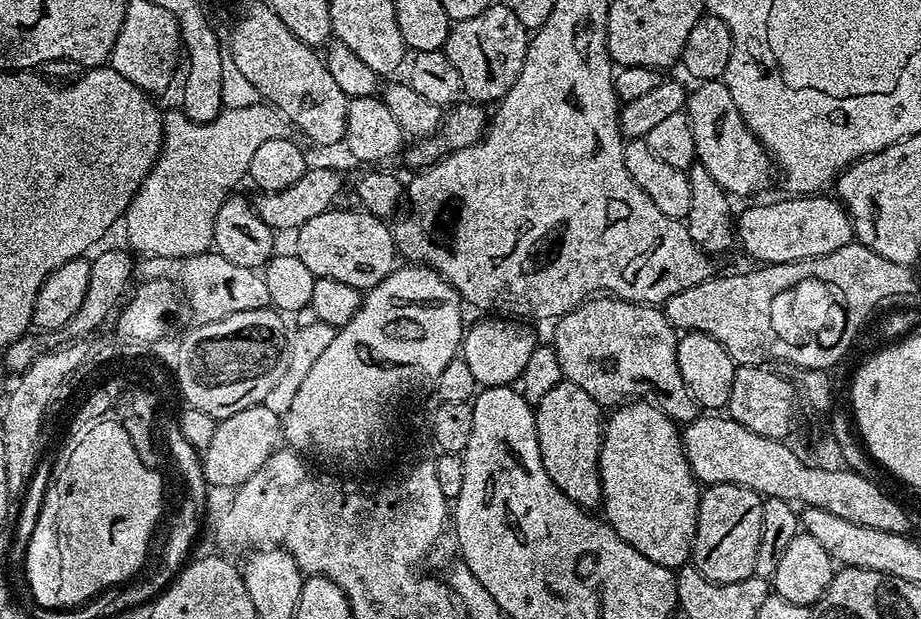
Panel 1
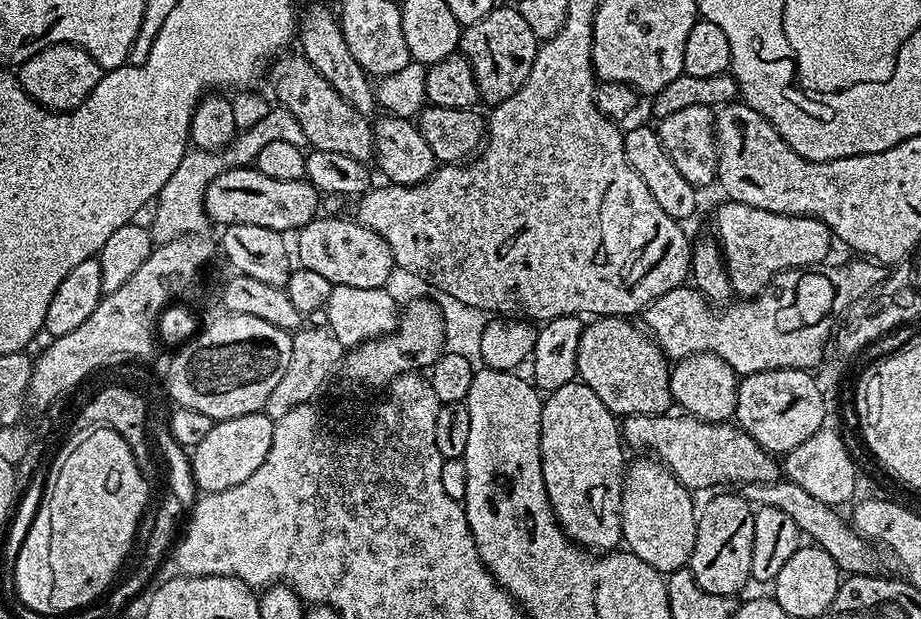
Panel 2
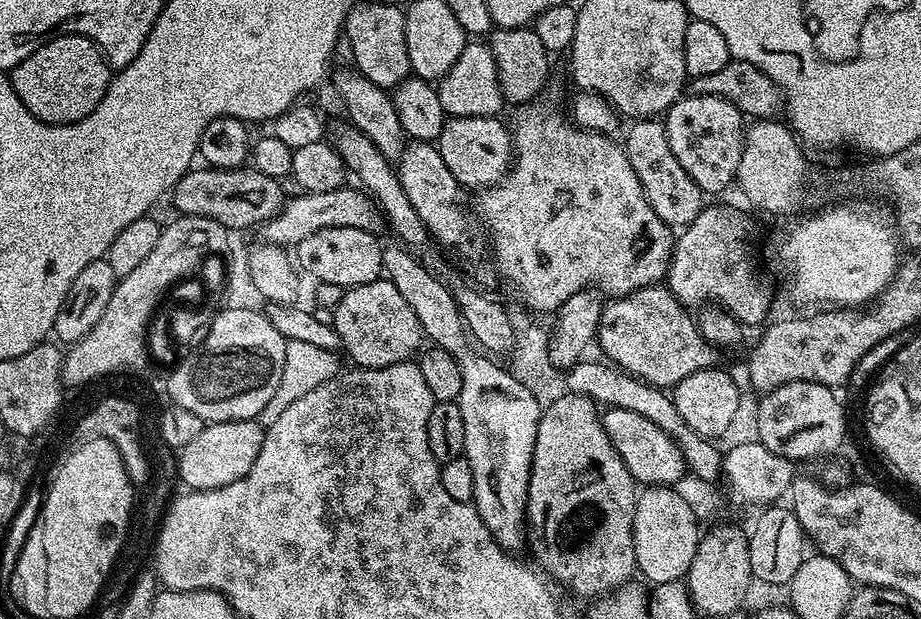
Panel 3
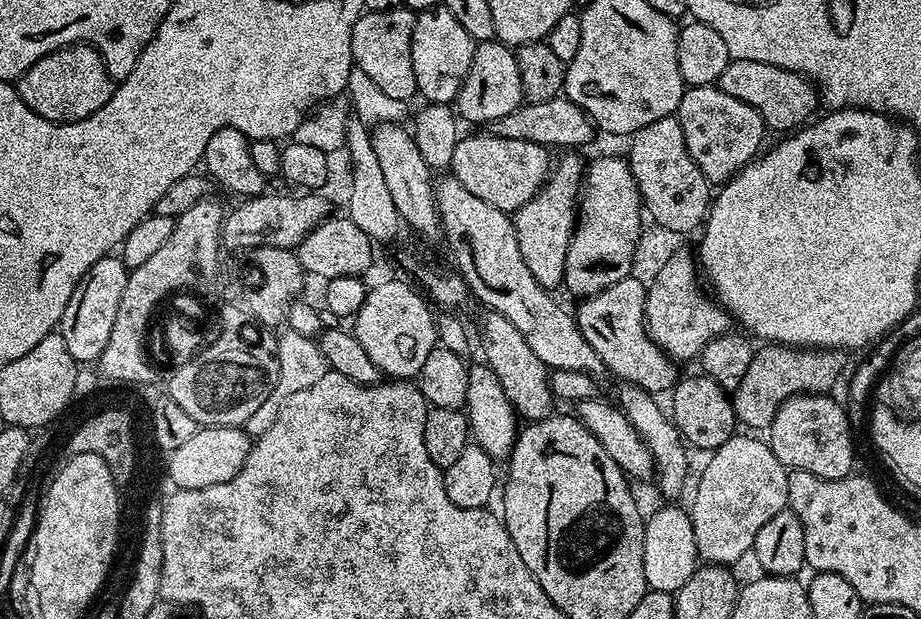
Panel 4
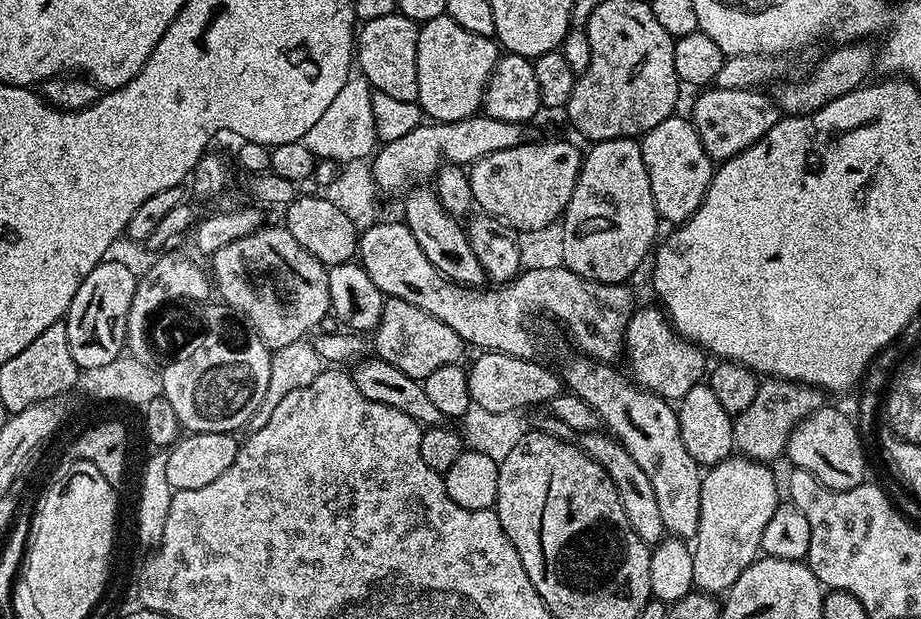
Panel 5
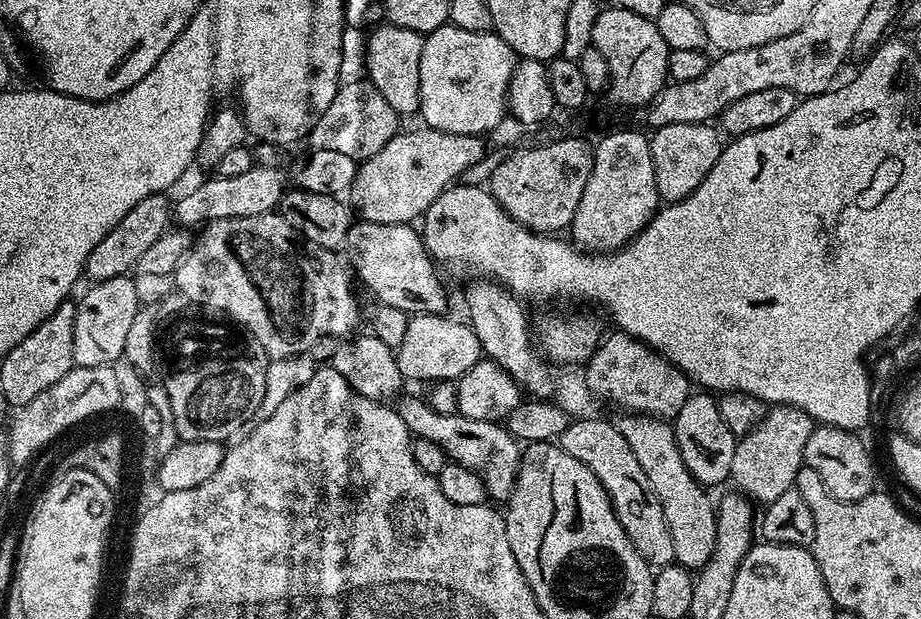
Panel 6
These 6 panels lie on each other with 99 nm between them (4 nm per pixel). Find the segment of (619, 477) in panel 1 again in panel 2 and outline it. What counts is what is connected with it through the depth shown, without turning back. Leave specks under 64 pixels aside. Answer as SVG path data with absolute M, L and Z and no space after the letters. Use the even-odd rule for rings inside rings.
M636 458L627 465L622 494L622 540L627 551L642 562L650 562L662 573L685 567L696 541L698 508L692 505L693 493L674 478L672 471L655 458Z

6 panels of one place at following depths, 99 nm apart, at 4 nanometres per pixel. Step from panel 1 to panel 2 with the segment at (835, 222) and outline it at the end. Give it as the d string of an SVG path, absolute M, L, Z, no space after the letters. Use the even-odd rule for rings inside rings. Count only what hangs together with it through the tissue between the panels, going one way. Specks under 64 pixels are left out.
M725 199L723 203L716 208L714 235L720 241L732 291L737 297L758 295L778 272L791 268L807 270L823 265L829 259L828 251L834 245L834 237L818 218L774 214L770 210L758 210L758 206L746 206L730 199Z

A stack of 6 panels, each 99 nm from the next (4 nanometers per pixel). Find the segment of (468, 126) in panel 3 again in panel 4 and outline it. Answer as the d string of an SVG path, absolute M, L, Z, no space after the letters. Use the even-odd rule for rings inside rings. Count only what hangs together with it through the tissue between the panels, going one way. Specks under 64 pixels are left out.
M488 130L477 132L480 132L477 136L461 135L451 145L451 175L455 176L458 182L462 182L462 186L466 186L466 190L470 190L470 194L482 198L482 202L490 202L490 206L498 206L498 210L515 214L526 202L530 202L530 198L534 198L536 191L548 179L550 171L550 160L548 164L548 156L550 156L549 149L545 148L543 144L518 142L518 138L493 136L491 131Z

